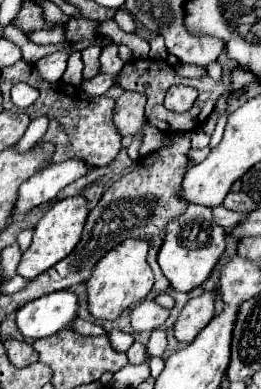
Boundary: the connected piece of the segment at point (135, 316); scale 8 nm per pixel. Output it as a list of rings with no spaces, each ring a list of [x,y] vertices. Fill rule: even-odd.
[[[142,300],[132,312],[130,312],[130,324],[134,328],[134,332],[144,332],[144,330],[154,330],[158,326],[162,326],[168,318],[168,310],[160,308],[156,302],[152,300]]]

